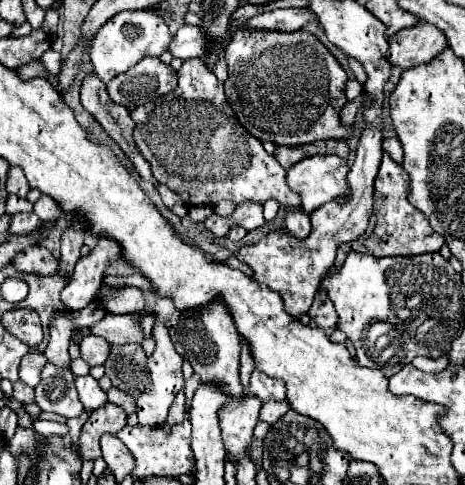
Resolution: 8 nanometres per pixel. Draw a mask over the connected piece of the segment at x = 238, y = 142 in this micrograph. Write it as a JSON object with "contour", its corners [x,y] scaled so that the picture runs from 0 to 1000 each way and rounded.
{"contour":[[[394,126],[394,138],[381,151],[381,184],[359,192],[359,200],[342,200],[342,208],[320,208],[316,216],[295,221],[290,229],[282,229],[282,245],[295,254],[286,278],[290,295],[303,320],[320,332],[329,365],[342,377],[355,377],[368,394],[376,394],[402,427],[462,427],[480,410],[505,423],[518,423],[527,414],[570,419],[574,410],[591,410],[613,431],[643,427],[643,402],[617,390],[617,353],[596,336],[587,320],[566,307],[557,287],[548,287],[540,274],[531,274],[531,266],[523,266],[523,258],[514,258],[514,245],[488,212],[480,171],[437,134],[437,126]]]}

